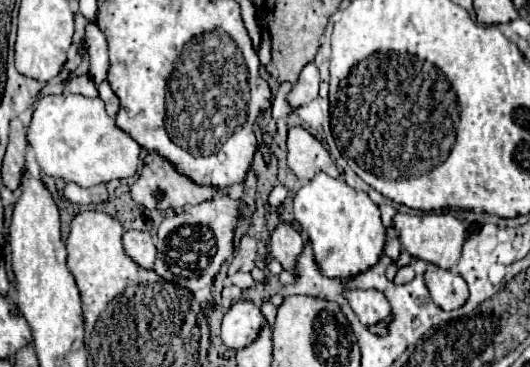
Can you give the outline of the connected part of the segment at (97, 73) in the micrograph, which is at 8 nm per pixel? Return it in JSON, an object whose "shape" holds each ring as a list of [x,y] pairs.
{"shape":[[[96,19],[94,21],[86,21],[86,33],[84,33],[84,41],[88,45],[88,57],[90,57],[90,77],[92,81],[98,85],[102,81],[106,81],[106,73],[108,73],[108,43],[104,33],[100,31]]]}

